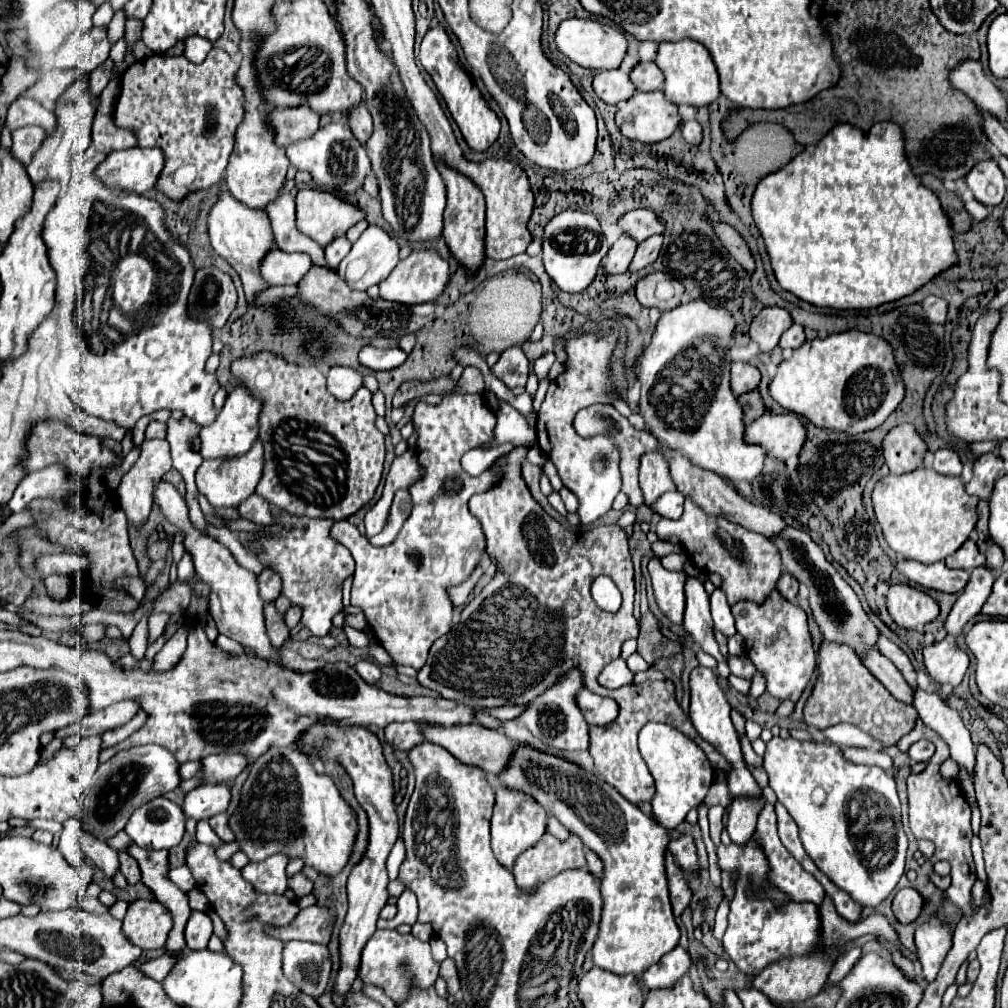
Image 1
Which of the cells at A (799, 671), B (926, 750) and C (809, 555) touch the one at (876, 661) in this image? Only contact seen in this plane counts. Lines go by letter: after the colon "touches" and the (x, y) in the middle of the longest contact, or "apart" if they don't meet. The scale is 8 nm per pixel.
A: apart
B: apart
C: touches (867, 652)

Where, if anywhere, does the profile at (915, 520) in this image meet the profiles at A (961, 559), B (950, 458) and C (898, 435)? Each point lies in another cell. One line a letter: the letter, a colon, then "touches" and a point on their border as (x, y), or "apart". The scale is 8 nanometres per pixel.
A: touches (956, 550)
B: touches (943, 473)
C: touches (906, 472)

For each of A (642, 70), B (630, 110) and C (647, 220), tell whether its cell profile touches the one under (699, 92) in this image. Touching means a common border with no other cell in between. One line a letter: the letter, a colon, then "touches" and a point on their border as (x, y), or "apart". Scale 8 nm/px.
A: touches (661, 73)
B: touches (668, 100)
C: apart

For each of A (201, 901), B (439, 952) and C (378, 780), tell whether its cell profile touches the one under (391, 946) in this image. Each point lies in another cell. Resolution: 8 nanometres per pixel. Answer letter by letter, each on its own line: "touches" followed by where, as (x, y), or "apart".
A: apart
B: touches (431, 954)
C: touches (362, 950)

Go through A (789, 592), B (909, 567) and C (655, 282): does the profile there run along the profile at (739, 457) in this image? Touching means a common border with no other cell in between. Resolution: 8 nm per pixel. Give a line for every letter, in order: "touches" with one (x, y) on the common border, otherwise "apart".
A: apart
B: apart
C: touches (673, 307)

